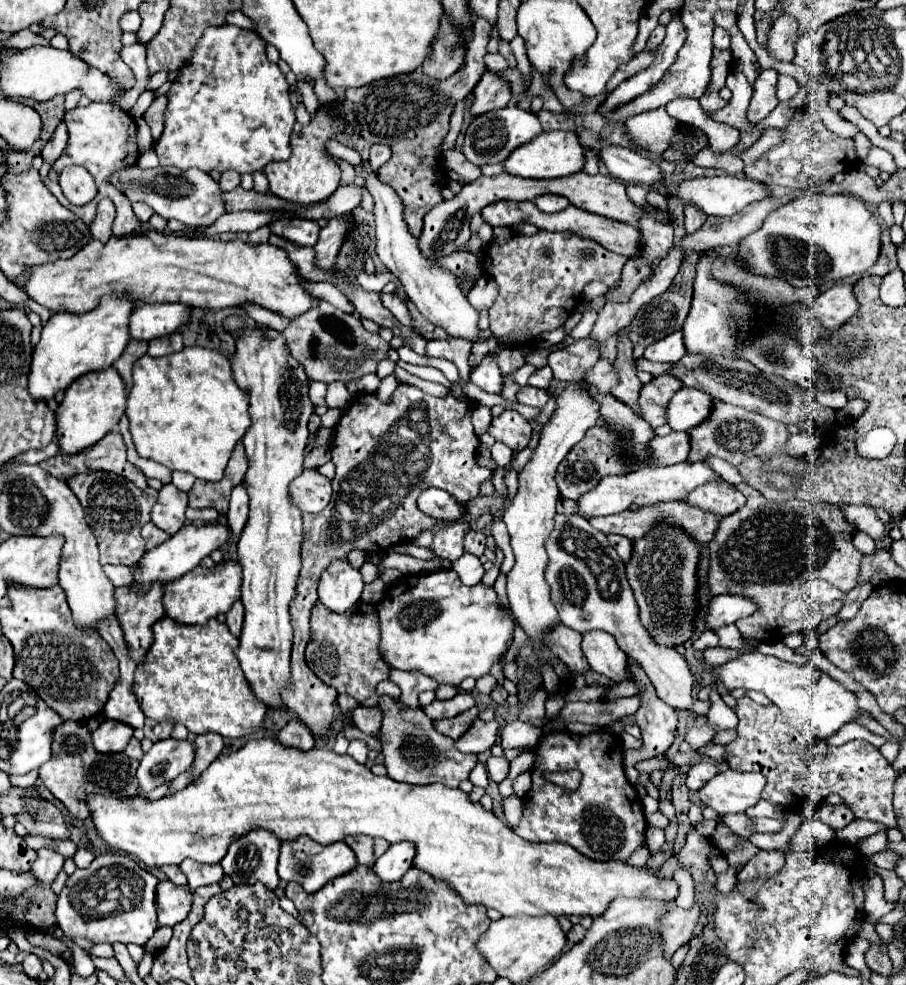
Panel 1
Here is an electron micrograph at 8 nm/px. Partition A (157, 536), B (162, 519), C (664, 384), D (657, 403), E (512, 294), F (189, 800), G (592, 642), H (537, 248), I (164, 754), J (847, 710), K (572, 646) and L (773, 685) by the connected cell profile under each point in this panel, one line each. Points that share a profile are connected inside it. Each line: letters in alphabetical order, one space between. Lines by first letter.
A
B
C D
E H
F
G
I
J L
K

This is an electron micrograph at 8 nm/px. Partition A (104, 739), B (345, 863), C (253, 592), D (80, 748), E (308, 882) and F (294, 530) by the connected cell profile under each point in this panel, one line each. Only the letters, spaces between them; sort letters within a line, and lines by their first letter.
A
B E
C F
D

